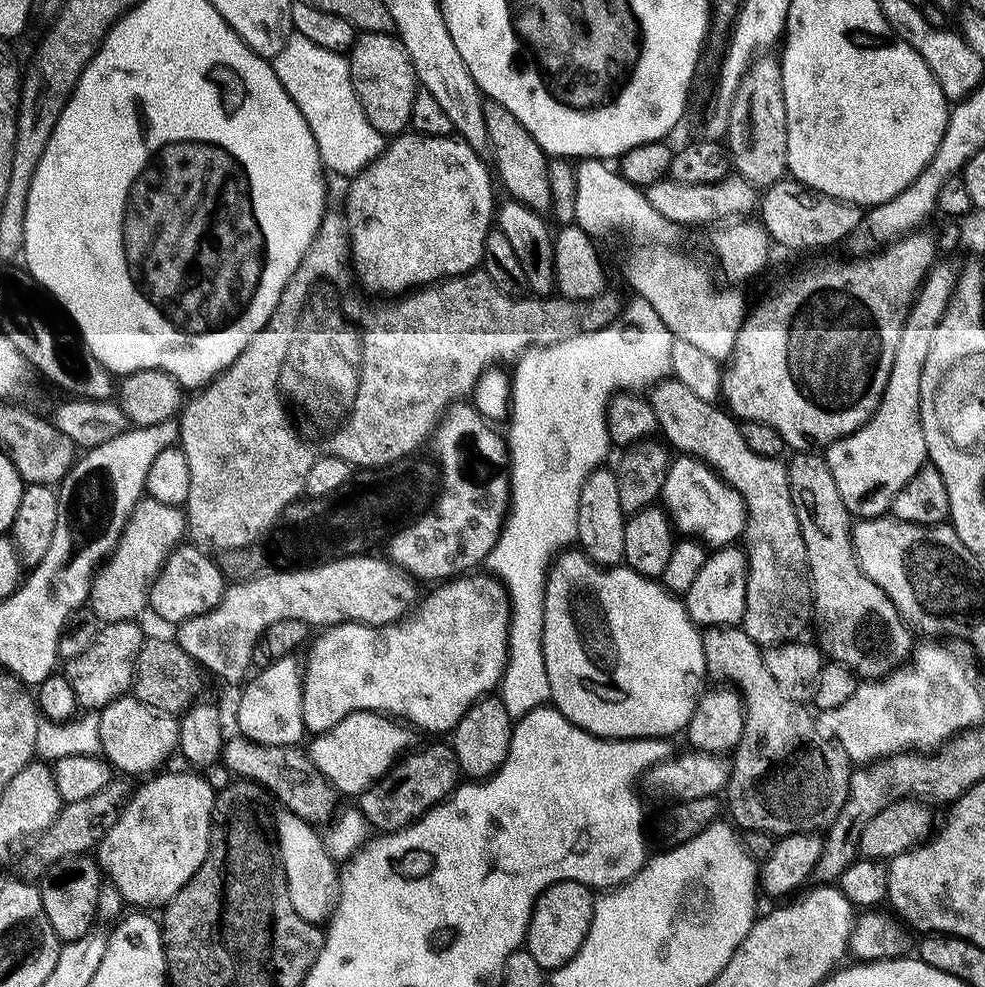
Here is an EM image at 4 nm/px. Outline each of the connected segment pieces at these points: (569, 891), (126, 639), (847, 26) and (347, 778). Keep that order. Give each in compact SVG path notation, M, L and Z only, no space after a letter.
M579 879L559 880L557 884L550 885L537 896L536 903L532 905L532 914L528 917L526 951L534 958L534 962L538 962L540 968L545 970L558 969L566 962L570 962L570 958L574 958L574 954L578 954L578 950L590 930L593 903L593 889Z
M136 620L104 624L97 631L88 649L73 660L67 661L66 675L81 709L105 708L110 701L125 695L131 689L136 653L140 651L145 639L144 632Z
M792 4L790 6L790 14L788 15L788 27L786 35L782 40L782 49L784 48L784 56L780 60L780 69L782 70L782 82L786 85L784 89L784 101L786 102L786 134L788 135L788 172L800 183L805 184L813 192L821 192L827 196L833 196L836 200L845 200L848 204L859 204L861 206L875 206L886 202L890 198L897 196L901 190L910 187L910 185L920 177L920 172L930 163L936 151L939 150L940 143L944 138L944 131L948 128L948 118L950 115L950 101L945 98L943 90L938 86L936 76L926 66L926 62L919 56L916 51L910 47L906 41L901 40L899 36L893 32L892 27L886 22L886 18L882 14L882 6L880 4Z
M351 712L330 730L317 732L311 737L312 745L306 751L312 765L328 779L337 793L352 798L368 789L369 784L383 779L393 764L413 747L413 729L407 723L383 712Z

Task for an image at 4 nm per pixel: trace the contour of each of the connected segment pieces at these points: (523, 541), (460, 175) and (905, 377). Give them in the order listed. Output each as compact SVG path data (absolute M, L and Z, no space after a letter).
M632 298L632 301L623 305L622 311L612 323L607 324L602 330L593 332L579 332L577 336L566 338L557 344L545 344L543 346L533 346L515 361L516 373L513 371L510 376L512 386L512 399L510 401L510 419L506 427L506 443L510 453L510 507L504 526L500 530L500 537L495 546L490 550L486 561L486 568L491 575L504 585L504 591L508 593L508 661L504 667L504 676L498 685L498 695L501 702L506 706L506 710L514 718L519 718L532 712L534 709L547 705L552 698L550 690L550 678L546 678L546 658L544 657L544 643L542 634L544 633L544 577L554 559L561 550L569 547L568 543L576 540L576 527L578 526L578 498L582 496L582 486L584 479L593 470L601 467L608 456L610 441L608 438L608 402L618 392L631 392L633 394L643 393L651 389L652 385L659 380L665 379L672 371L672 345L674 337L672 332L664 325L662 318L654 314L654 306L650 302L639 298Z
M401 134L391 141L385 147L384 151L380 153L380 157L375 160L373 164L367 164L360 172L364 175L364 272L362 270L354 270L355 279L358 281L359 287L363 289L365 293L368 292L381 292L381 297L384 298L396 298L401 294L407 294L417 288L423 288L425 286L431 286L441 280L447 280L450 276L464 276L467 272L475 272L481 267L484 258L484 247L486 246L486 236L494 224L494 209L497 207L498 200L492 197L492 180L494 184L494 176L488 168L484 165L484 160L477 149L468 145L467 140L463 138L457 138L455 135L451 136L422 136L419 134Z
M937 263L928 272L912 302L912 309L904 323L902 338L898 338L898 350L894 350L894 366L890 370L890 378L886 382L886 390L882 402L876 412L857 432L849 436L833 439L826 449L826 459L830 466L830 474L834 478L834 486L838 486L838 494L842 494L842 502L846 506L849 517L856 520L875 520L889 511L902 486L918 474L918 470L928 460L926 438L922 434L922 422L919 421L919 390L921 389L922 366L929 352L929 341L933 337L934 328L943 317L949 300L955 290L958 277L957 269L950 265Z

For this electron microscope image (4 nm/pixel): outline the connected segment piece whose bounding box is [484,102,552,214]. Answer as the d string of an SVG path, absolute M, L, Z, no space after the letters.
M485 103L484 121L488 131L488 148L496 162L494 172L499 183L500 180L504 183L504 188L508 191L507 195L538 213L547 213L552 207L552 196L548 177L550 160L544 149L540 148L534 137L521 126L518 118L514 118L514 114L510 114L510 110L506 110L501 104Z

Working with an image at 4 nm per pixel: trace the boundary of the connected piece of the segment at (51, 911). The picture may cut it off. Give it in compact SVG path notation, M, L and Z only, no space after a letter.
M87 853L67 855L48 865L39 877L38 887L47 920L61 943L76 941L91 933L100 898L102 872L99 863Z

